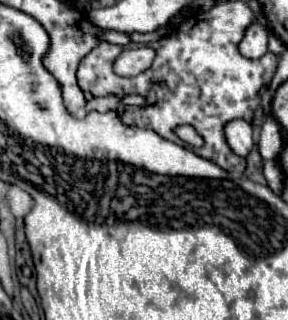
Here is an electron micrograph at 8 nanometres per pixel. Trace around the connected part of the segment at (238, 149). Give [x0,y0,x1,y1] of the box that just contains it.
[225,119,253,157]

